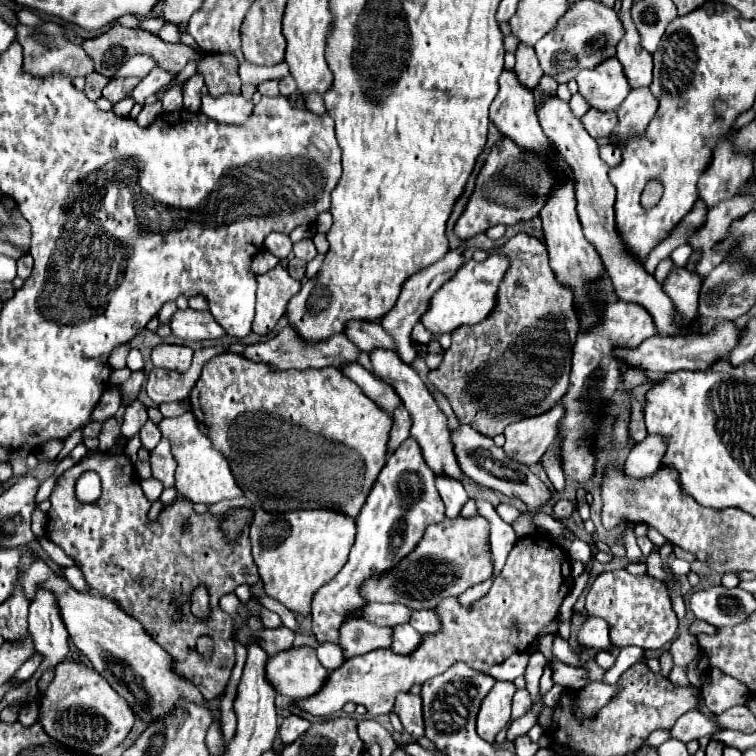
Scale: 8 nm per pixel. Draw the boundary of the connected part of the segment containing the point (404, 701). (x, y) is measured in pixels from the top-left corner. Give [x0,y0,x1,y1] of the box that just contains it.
[393,693,425,739]

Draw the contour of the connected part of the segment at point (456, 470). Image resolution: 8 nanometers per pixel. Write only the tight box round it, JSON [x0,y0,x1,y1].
[369,349,465,481]

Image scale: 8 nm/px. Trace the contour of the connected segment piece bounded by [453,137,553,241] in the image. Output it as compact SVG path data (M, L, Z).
M503 137L487 155L485 165L475 181L475 191L469 197L461 217L455 223L455 235L465 241L479 233L485 233L493 225L513 225L523 219L531 219L539 215L549 191L553 189L553 169L549 171L549 163L533 153L519 149L513 141Z

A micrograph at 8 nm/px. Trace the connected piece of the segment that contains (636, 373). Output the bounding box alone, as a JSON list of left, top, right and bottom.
[623,369,649,391]

